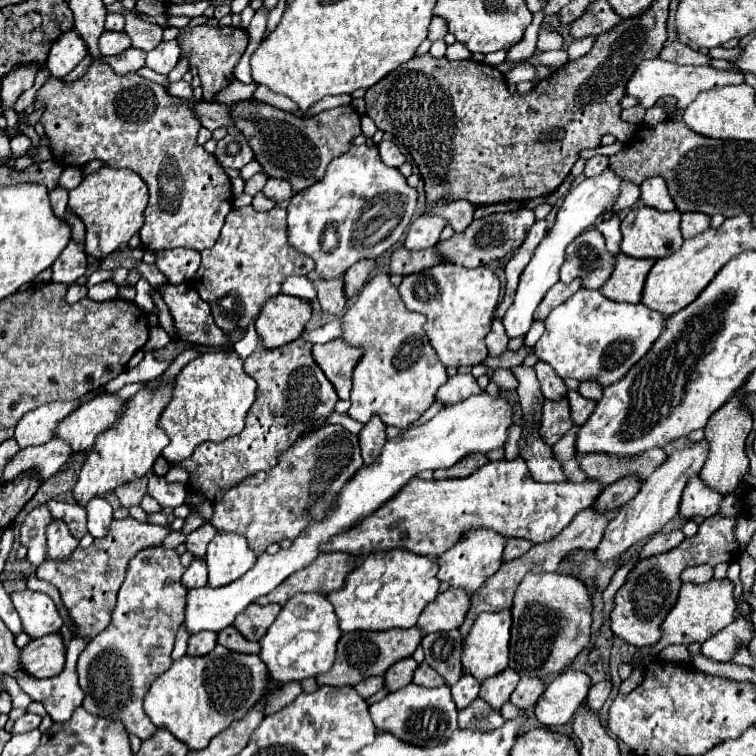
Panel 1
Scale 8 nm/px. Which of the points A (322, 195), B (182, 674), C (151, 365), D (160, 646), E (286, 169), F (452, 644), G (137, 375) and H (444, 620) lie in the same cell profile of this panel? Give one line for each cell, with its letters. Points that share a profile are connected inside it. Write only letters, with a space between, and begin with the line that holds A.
A
B
C G
D
E
F
H

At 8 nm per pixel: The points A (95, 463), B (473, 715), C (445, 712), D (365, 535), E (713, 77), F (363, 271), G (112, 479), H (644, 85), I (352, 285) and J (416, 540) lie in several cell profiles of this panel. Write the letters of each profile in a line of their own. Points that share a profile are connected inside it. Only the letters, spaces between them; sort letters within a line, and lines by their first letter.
A G
B
C
D J
E H
F I

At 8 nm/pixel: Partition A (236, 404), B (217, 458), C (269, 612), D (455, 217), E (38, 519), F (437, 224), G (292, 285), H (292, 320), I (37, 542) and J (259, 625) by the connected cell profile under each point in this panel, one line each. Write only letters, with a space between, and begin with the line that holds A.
A
B
C J
D
E I
F
G
H

